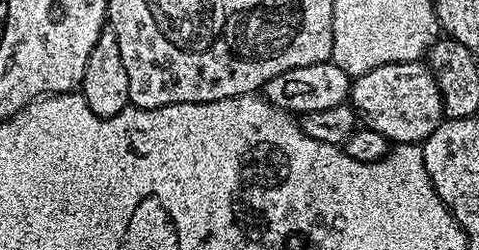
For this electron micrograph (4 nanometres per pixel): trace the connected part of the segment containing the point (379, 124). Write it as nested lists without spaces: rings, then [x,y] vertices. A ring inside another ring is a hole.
[[[421,60],[399,61],[359,72],[350,82],[348,102],[365,128],[380,131],[391,143],[416,145],[428,139],[444,120],[442,92],[430,68]]]

